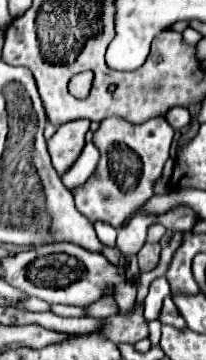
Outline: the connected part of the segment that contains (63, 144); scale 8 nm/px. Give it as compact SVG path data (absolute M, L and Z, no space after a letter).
M89 119L67 121L57 127L55 135L47 141L49 155L53 159L53 167L59 175L63 175L81 155L85 147L85 133L89 129Z

